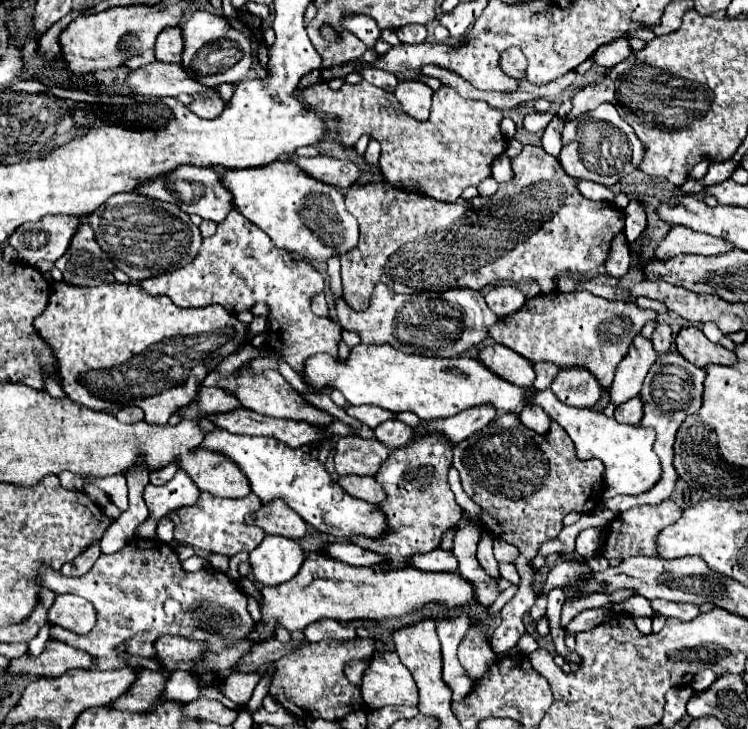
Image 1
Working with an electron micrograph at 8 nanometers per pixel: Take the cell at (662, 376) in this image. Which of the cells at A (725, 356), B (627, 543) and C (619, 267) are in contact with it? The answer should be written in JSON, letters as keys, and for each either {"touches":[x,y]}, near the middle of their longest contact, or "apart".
{"A":{"touches":[688,361]},"B":{"touches":[644,504]},"C":"apart"}

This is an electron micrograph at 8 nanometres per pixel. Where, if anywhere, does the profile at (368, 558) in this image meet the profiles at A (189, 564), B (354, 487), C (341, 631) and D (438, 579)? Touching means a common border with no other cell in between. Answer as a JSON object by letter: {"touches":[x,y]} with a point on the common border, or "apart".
{"A":"apart","B":"apart","C":"apart","D":{"touches":[345,562]}}

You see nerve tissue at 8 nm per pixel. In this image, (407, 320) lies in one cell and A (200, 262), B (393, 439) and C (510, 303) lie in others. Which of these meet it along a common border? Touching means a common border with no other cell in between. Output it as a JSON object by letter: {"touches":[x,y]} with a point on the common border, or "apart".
{"A":{"touches":[338,322]},"B":"apart","C":{"touches":[489,308]}}

